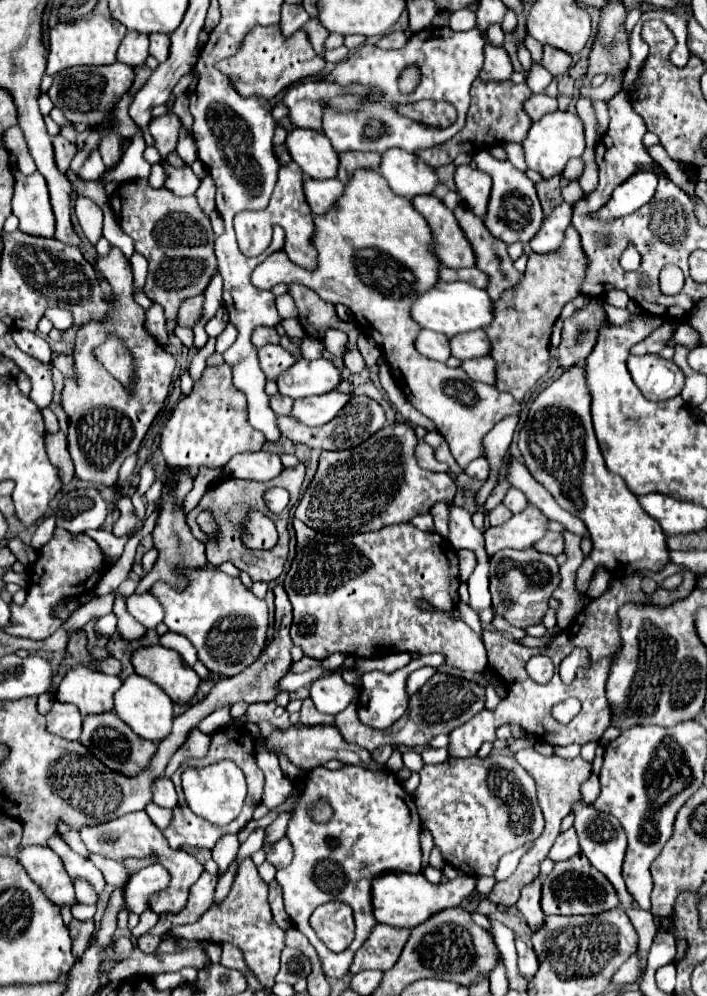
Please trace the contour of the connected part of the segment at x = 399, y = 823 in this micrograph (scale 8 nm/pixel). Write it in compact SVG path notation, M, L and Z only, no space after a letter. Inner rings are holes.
M344 764L340 770L326 770L322 766L308 772L302 782L302 796L292 810L292 820L288 824L288 840L294 850L290 866L278 870L276 880L284 892L284 908L292 918L294 926L308 936L310 944L316 948L324 974L328 978L342 978L348 974L350 964L358 948L366 942L376 918L372 914L372 880L388 872L422 872L420 864L420 830L422 822L414 806L414 800L402 790L402 784L392 772L368 772L360 766ZM320 798L326 798L332 804L332 818L328 822L314 822L308 816L308 808L314 806ZM336 836L340 844L336 848L328 846L328 838ZM340 900L352 906L356 920L356 938L340 954L334 954L326 944L316 936L308 918L316 906Z

